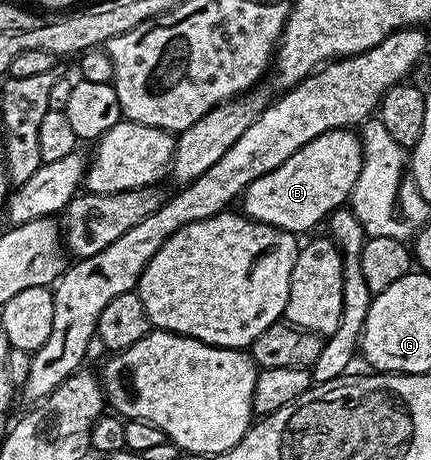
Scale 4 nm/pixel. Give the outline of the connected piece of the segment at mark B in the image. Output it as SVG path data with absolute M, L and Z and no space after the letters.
M348 128L328 130L308 142L288 162L276 166L264 178L256 178L240 197L240 208L252 220L303 234L325 221L331 212L349 201L362 169L362 141L357 131Z

